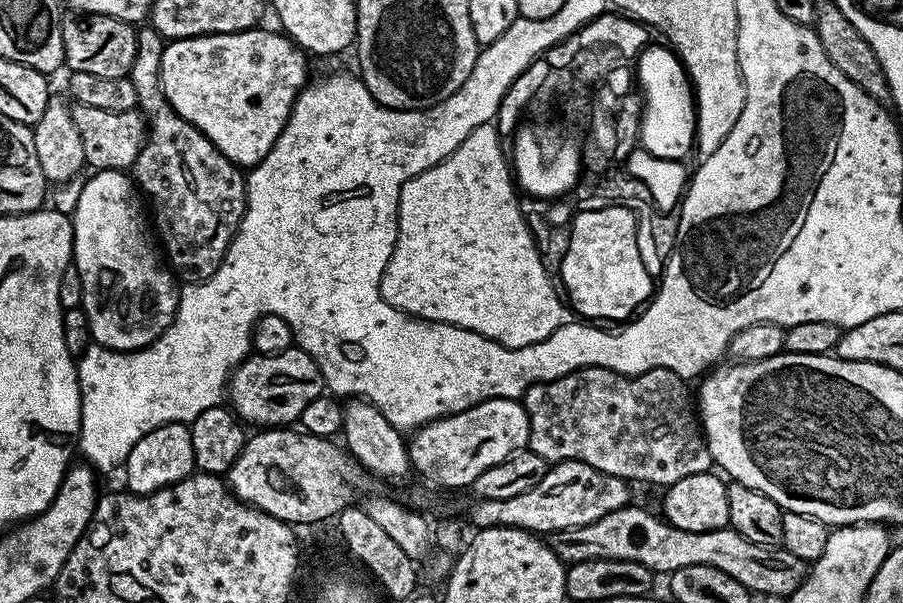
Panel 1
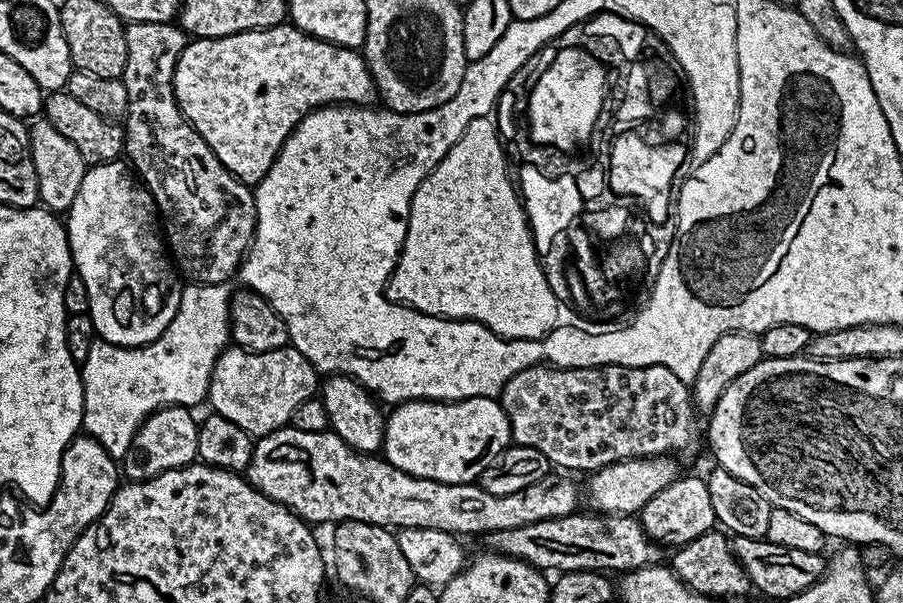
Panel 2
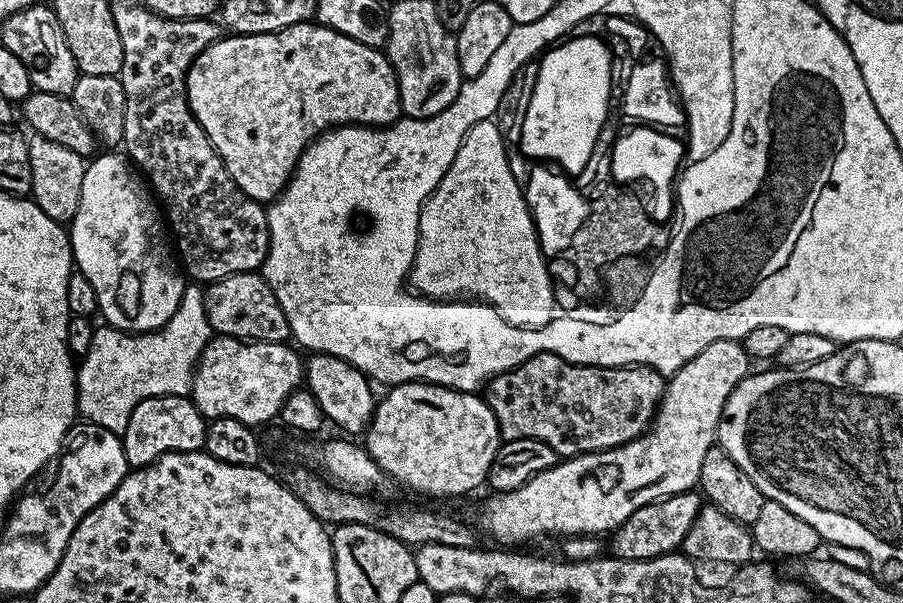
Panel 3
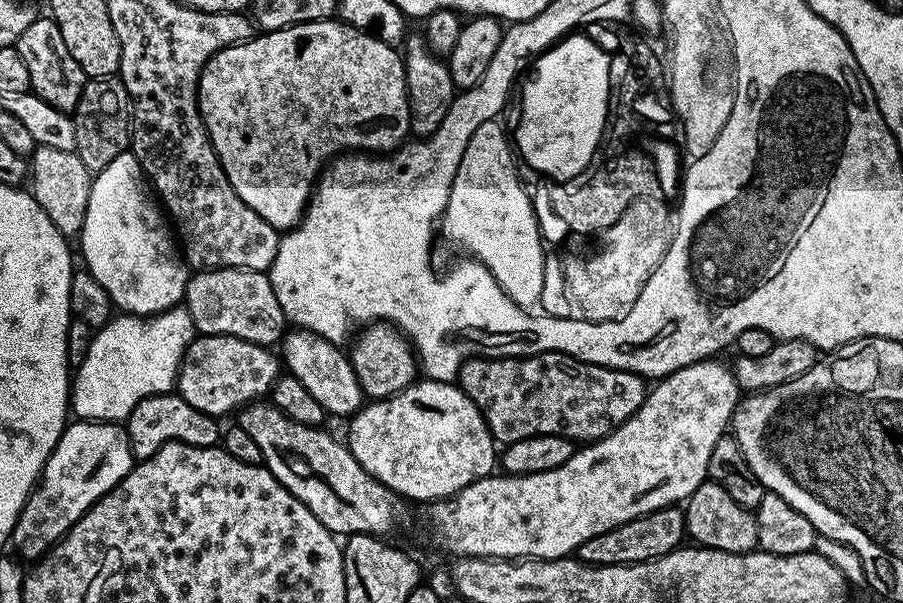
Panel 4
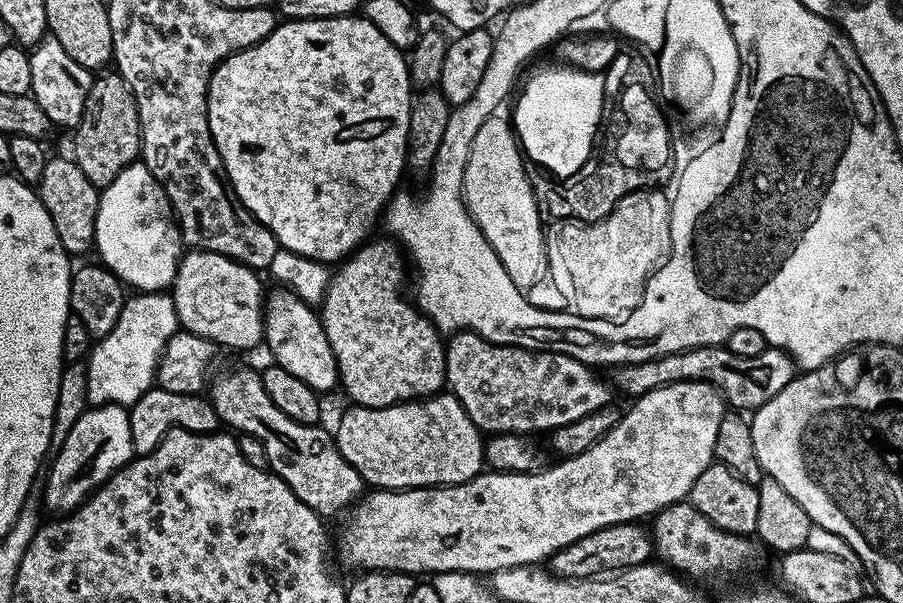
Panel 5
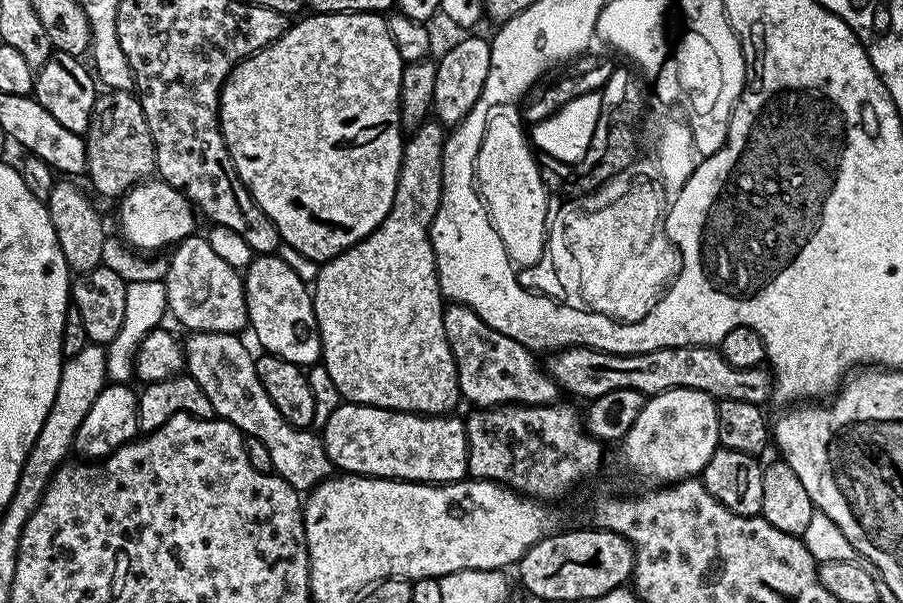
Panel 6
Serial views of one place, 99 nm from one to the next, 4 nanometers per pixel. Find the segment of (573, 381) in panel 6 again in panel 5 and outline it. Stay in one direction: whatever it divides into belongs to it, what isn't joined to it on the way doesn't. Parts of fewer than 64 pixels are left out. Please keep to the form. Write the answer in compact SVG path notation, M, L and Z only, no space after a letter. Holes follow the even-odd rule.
M711 344L710 346L687 348L681 352L666 354L646 362L622 364L613 367L611 372L610 380L615 391L617 393L625 392L629 398L644 396L650 390L662 386L697 380L714 385L733 409L755 410L766 402L770 402L770 398L774 398L774 394L786 390L786 386L790 386L792 379L797 376L798 369L792 355L783 352L781 348L770 346L754 358L742 358L742 354L734 354L727 346Z

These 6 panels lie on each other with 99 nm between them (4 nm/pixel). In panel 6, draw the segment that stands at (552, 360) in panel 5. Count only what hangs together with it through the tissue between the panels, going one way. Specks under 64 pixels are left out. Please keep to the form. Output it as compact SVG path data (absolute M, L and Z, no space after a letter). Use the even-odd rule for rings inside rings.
M449 303L444 310L444 325L454 354L460 395L472 406L480 410L503 408L505 404L529 404L537 408L539 404L555 404L561 399L560 385L548 375L541 361L540 364L536 361L539 360L537 353L486 326L473 308Z

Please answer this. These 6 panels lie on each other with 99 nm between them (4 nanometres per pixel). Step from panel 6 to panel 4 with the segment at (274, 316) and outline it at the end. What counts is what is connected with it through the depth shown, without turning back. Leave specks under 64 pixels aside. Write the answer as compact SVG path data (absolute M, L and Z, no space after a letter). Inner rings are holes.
M292 330L284 337L283 348L282 360L287 371L294 378L298 378L298 382L302 382L302 386L306 386L306 390L310 390L314 398L318 398L325 413L332 415L333 412L336 416L348 418L360 411L362 407L360 383L352 369L351 359L345 353L344 356L340 353L341 345L331 344L329 340L313 332Z

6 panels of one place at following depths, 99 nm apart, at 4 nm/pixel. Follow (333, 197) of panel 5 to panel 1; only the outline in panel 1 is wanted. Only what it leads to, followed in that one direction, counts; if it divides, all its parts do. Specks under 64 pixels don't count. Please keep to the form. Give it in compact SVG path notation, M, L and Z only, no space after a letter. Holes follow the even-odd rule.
M257 26L244 32L169 40L160 59L160 89L173 110L244 170L270 154L308 76L305 53L287 35L276 32Z

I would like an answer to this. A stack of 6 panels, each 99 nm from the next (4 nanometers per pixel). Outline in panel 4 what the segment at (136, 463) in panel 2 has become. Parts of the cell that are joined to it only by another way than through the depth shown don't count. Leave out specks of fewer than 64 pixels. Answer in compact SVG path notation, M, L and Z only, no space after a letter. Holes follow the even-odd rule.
M165 394L140 400L128 416L126 431L133 457L142 461L150 459L163 444L171 440L203 448L217 447L222 440L222 428L216 424L219 424L217 417L202 414L202 410L194 410L194 406L190 406L190 402L186 402L179 394Z

